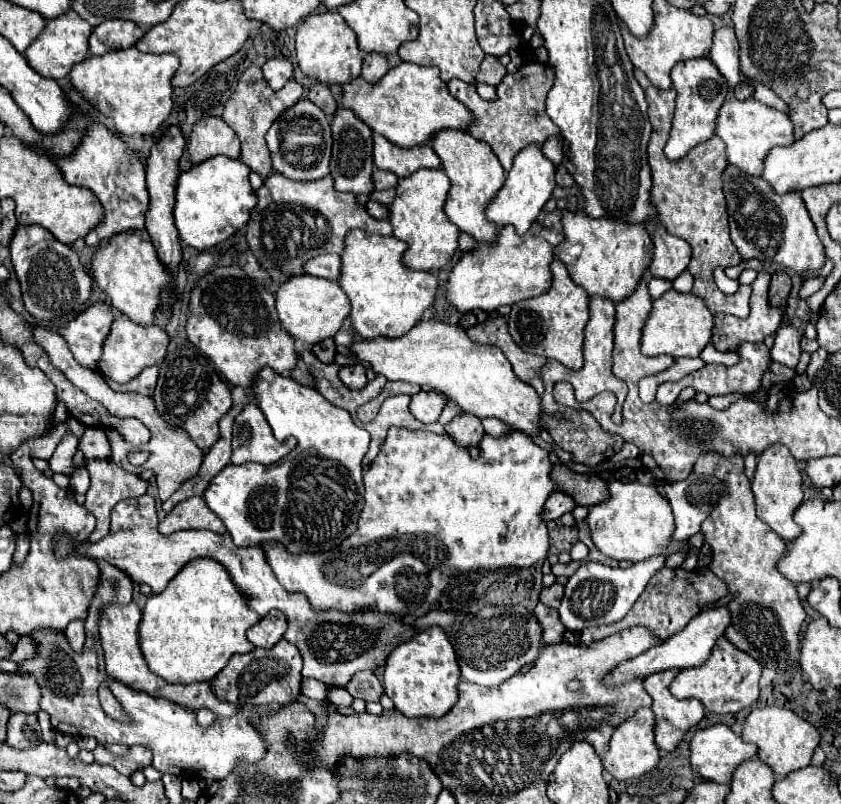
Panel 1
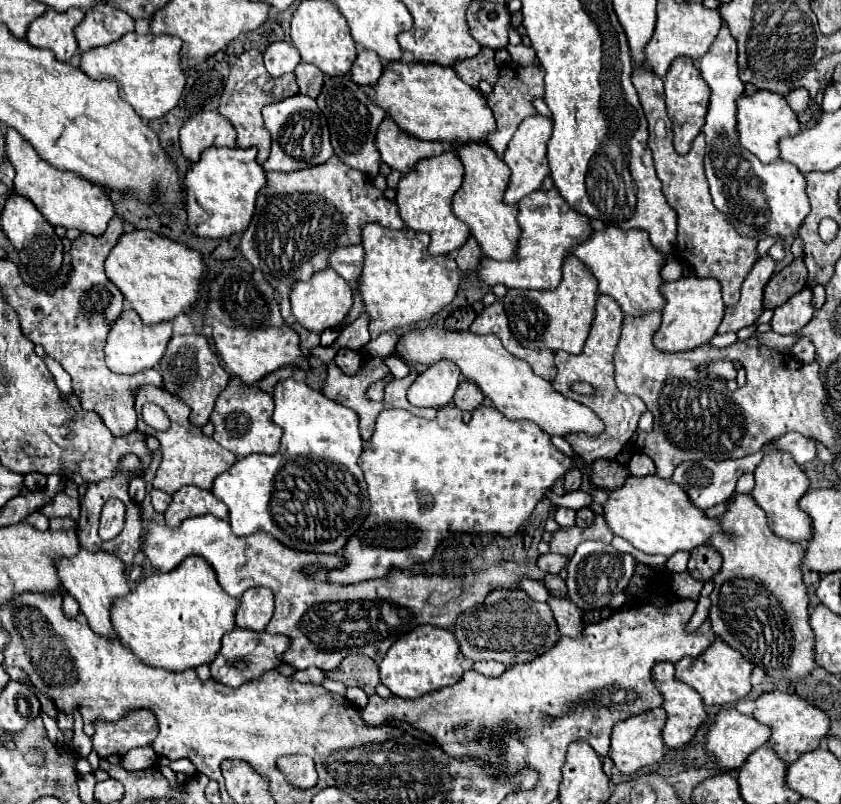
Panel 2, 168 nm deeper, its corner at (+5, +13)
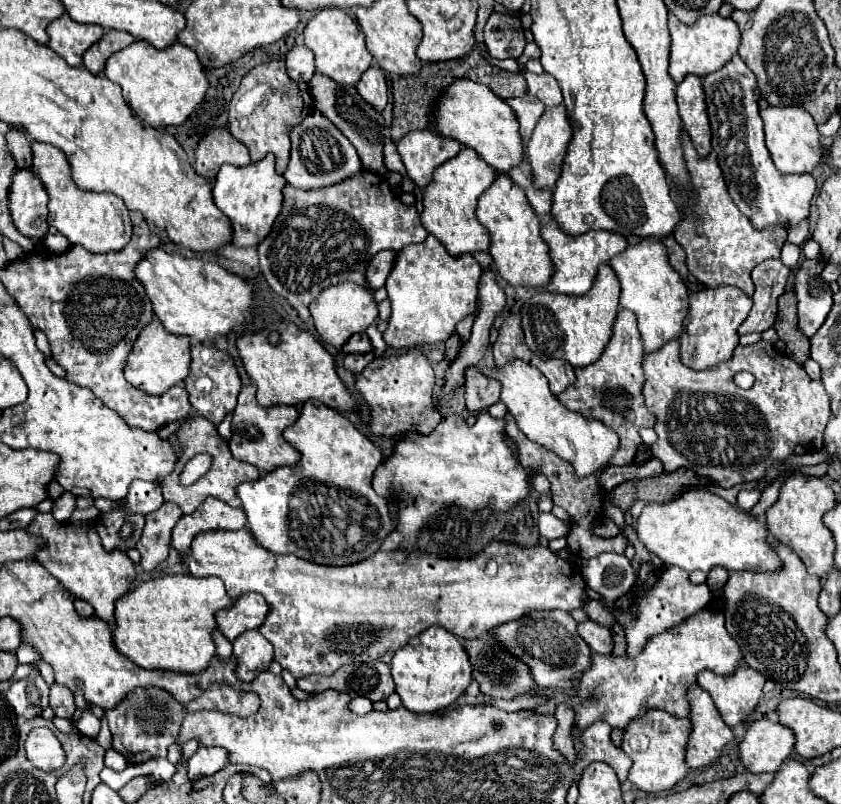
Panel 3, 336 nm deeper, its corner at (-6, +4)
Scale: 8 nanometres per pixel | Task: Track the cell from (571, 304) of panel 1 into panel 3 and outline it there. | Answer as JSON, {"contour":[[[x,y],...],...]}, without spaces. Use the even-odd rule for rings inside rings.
{"contour":[[[601,264],[591,290],[583,296],[535,292],[521,306],[521,326],[525,344],[543,360],[563,358],[571,366],[593,364],[611,338],[611,328],[619,310],[619,280],[611,266]]]}

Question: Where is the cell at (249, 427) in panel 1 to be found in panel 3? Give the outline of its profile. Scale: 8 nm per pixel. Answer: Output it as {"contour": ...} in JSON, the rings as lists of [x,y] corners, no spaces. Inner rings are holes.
{"contour":[[[243,386],[239,392],[239,402],[237,408],[233,412],[233,420],[231,420],[231,430],[233,436],[229,440],[229,450],[237,460],[243,460],[247,464],[253,464],[259,468],[259,472],[271,472],[277,466],[291,466],[297,464],[299,460],[299,452],[287,444],[283,440],[283,430],[287,426],[291,426],[297,418],[297,408],[295,406],[261,406],[255,400],[255,386]]]}

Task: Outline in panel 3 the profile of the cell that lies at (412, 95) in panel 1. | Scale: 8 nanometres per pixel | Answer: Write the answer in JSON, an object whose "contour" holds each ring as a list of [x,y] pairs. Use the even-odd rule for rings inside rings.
{"contour":[[[455,80],[441,98],[435,102],[435,120],[433,128],[443,138],[453,138],[463,146],[477,152],[481,160],[485,160],[497,172],[509,172],[513,166],[521,162],[521,136],[519,124],[513,110],[499,100],[485,84],[477,84],[471,80]]]}

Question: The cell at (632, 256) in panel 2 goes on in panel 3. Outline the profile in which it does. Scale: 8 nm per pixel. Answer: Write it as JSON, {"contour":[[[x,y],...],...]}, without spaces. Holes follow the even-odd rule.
{"contour":[[[641,240],[639,244],[627,246],[625,252],[611,258],[609,266],[621,284],[619,306],[637,316],[645,352],[653,352],[667,340],[679,338],[683,332],[683,320],[687,316],[687,286],[669,264],[665,244],[661,240]]]}

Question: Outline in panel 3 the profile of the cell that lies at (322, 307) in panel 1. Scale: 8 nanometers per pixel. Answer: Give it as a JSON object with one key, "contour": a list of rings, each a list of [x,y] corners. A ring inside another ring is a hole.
{"contour":[[[339,282],[337,286],[329,286],[327,290],[323,290],[309,306],[309,312],[313,316],[315,322],[315,330],[319,334],[319,338],[325,344],[331,344],[335,348],[341,348],[349,336],[357,334],[357,332],[365,332],[365,328],[375,322],[377,318],[377,304],[373,300],[373,294],[359,286],[359,284],[351,284],[351,282]]]}

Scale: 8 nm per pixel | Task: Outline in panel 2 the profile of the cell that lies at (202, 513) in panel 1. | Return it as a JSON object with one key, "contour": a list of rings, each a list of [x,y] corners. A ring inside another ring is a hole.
{"contour":[[[186,485],[178,493],[174,493],[170,507],[164,513],[164,521],[168,527],[178,527],[184,519],[196,517],[196,515],[214,515],[218,519],[228,517],[228,509],[224,509],[222,501],[216,501],[210,491]]]}

